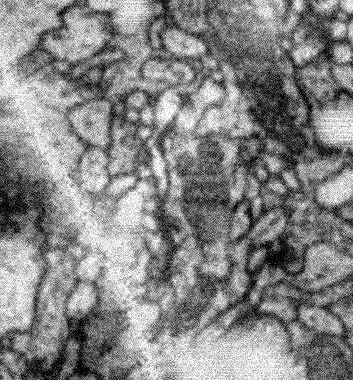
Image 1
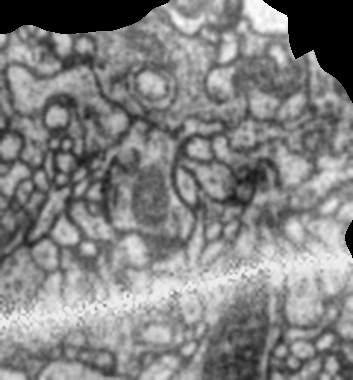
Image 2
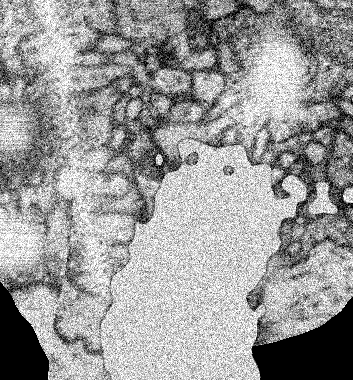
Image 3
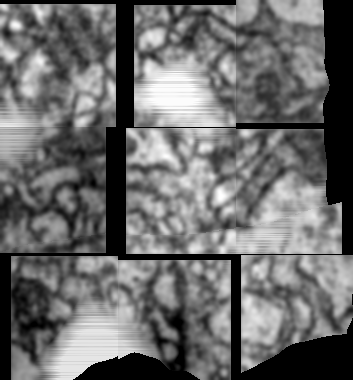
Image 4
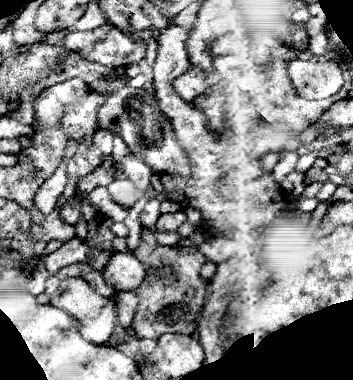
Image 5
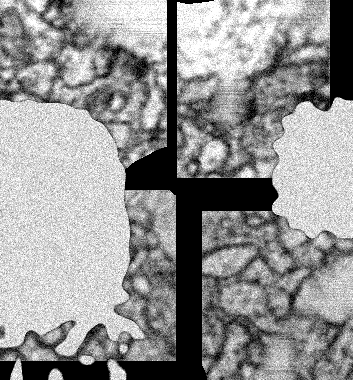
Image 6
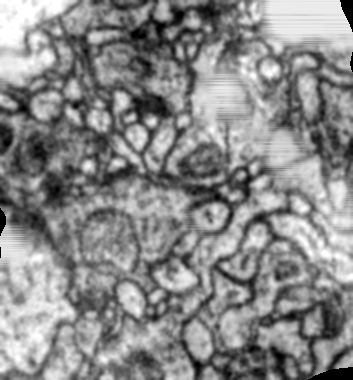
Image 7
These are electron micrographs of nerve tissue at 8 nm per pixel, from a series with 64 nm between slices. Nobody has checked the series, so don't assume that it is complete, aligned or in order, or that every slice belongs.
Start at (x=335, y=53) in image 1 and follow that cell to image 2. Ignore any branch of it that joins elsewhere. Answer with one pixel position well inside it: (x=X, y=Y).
(x=324, y=342)

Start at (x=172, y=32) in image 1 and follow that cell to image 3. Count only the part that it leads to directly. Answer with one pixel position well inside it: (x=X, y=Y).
(x=78, y=316)

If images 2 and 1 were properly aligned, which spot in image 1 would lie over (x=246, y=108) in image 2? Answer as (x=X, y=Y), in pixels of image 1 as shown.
(x=285, y=331)

